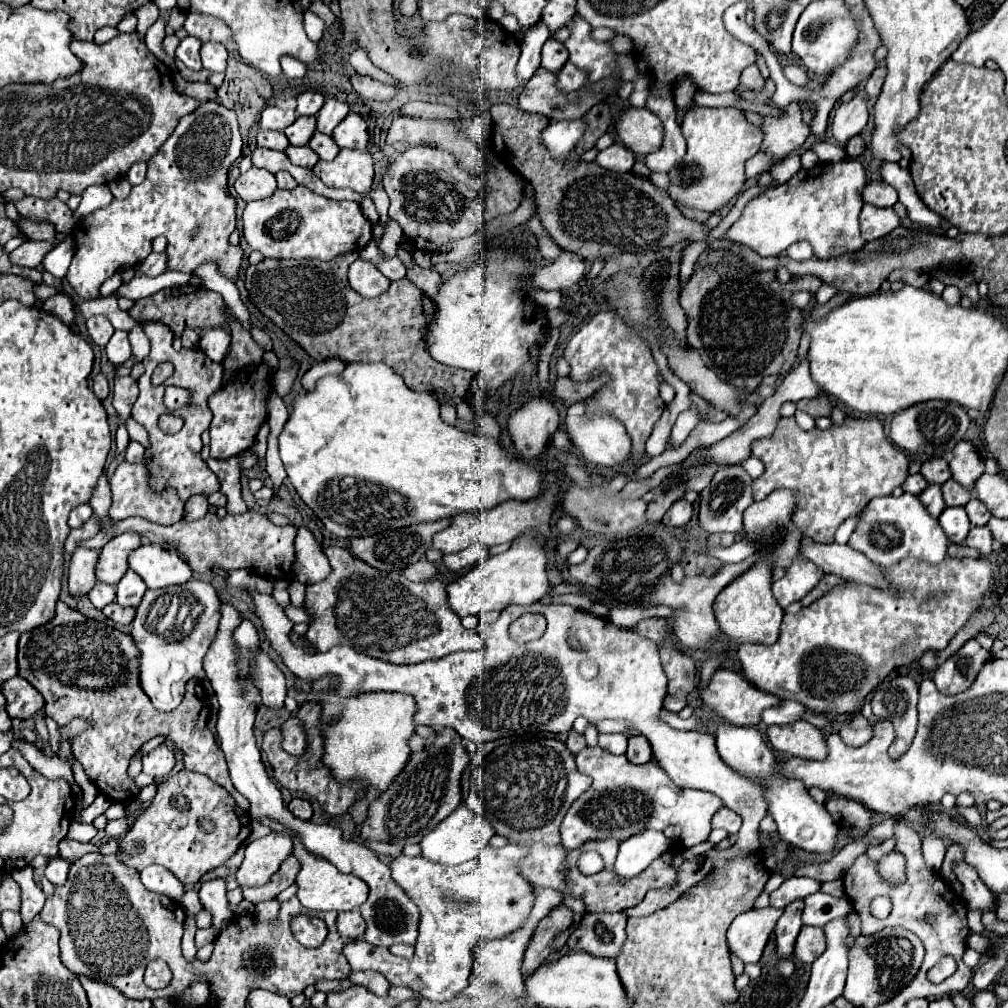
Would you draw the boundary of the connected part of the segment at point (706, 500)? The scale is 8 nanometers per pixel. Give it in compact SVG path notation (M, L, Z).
M731 465L719 469L711 483L701 491L699 503L699 523L707 533L741 533L743 531L743 511L753 503L753 479L743 471L741 465Z

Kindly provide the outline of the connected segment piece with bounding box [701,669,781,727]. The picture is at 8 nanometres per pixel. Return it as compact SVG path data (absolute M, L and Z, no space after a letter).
M717 669L715 675L711 677L711 683L707 685L707 689L701 691L701 699L707 707L711 707L719 717L723 717L725 721L739 725L739 727L755 727L761 719L759 715L767 709L767 707L777 707L781 701L775 695L757 691L755 687L751 687L751 683L741 677L735 671L729 669Z

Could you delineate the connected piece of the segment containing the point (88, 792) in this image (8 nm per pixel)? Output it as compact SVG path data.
M73 759L72 771L75 781L83 791L83 799L76 802L77 811L81 811L81 809L85 809L85 807L88 807L95 800L99 791L87 777L81 763L77 759Z

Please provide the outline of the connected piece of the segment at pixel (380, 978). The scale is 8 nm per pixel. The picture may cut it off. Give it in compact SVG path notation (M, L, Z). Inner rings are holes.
M371 970L351 971L349 979L353 981L353 985L363 985L363 987L367 987L371 993L375 993L379 997L387 995L387 987L391 987L389 981L381 973L375 973L375 971Z

